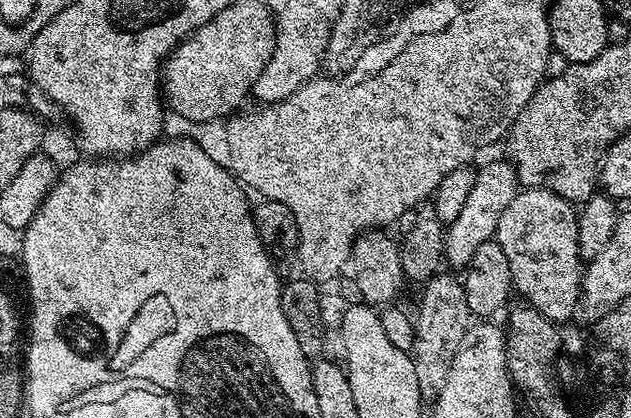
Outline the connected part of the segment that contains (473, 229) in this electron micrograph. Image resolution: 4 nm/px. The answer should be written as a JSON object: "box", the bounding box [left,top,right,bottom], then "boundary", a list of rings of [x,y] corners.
{"box":[444,162,519,268],"boundary":[[[489,162],[485,167],[480,167],[475,176],[475,188],[471,188],[465,206],[444,231],[444,261],[458,268],[468,266],[479,244],[490,241],[496,235],[499,216],[503,216],[507,204],[511,204],[518,192],[519,183],[512,162]]]}

